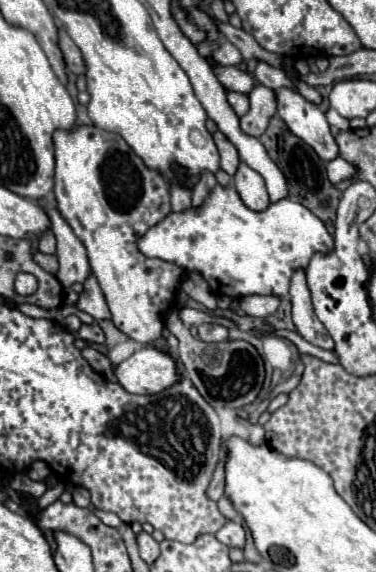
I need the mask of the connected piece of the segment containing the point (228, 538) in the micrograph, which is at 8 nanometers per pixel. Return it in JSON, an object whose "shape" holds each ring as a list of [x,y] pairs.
{"shape":[[[225,522],[225,526],[215,534],[215,538],[229,548],[243,548],[245,546],[245,530],[237,522]]]}

